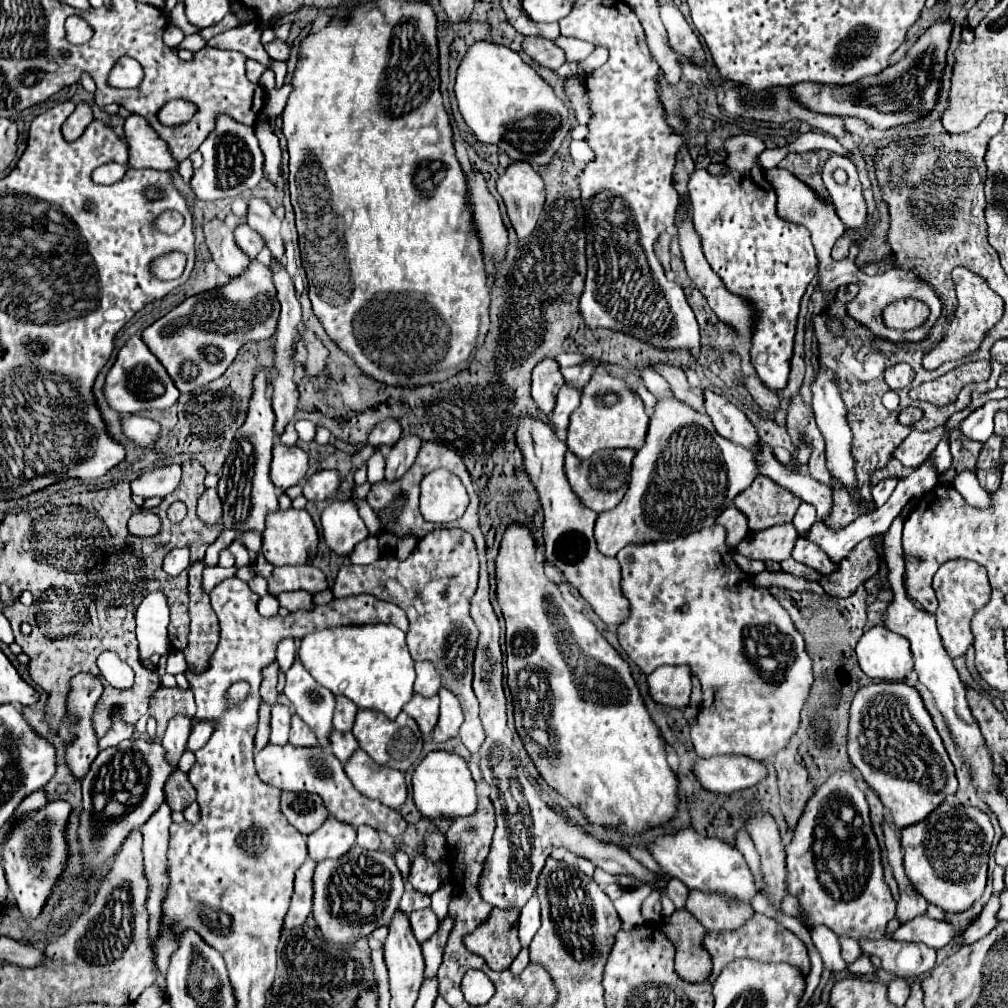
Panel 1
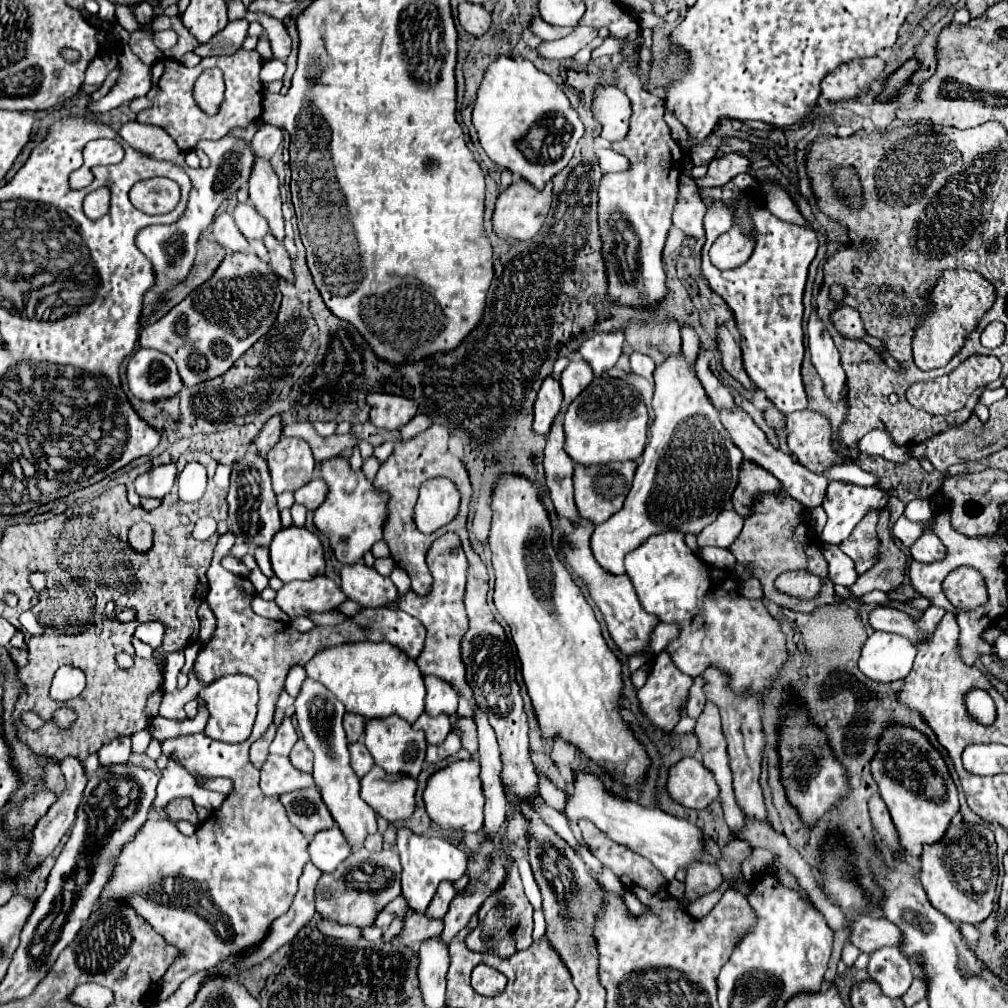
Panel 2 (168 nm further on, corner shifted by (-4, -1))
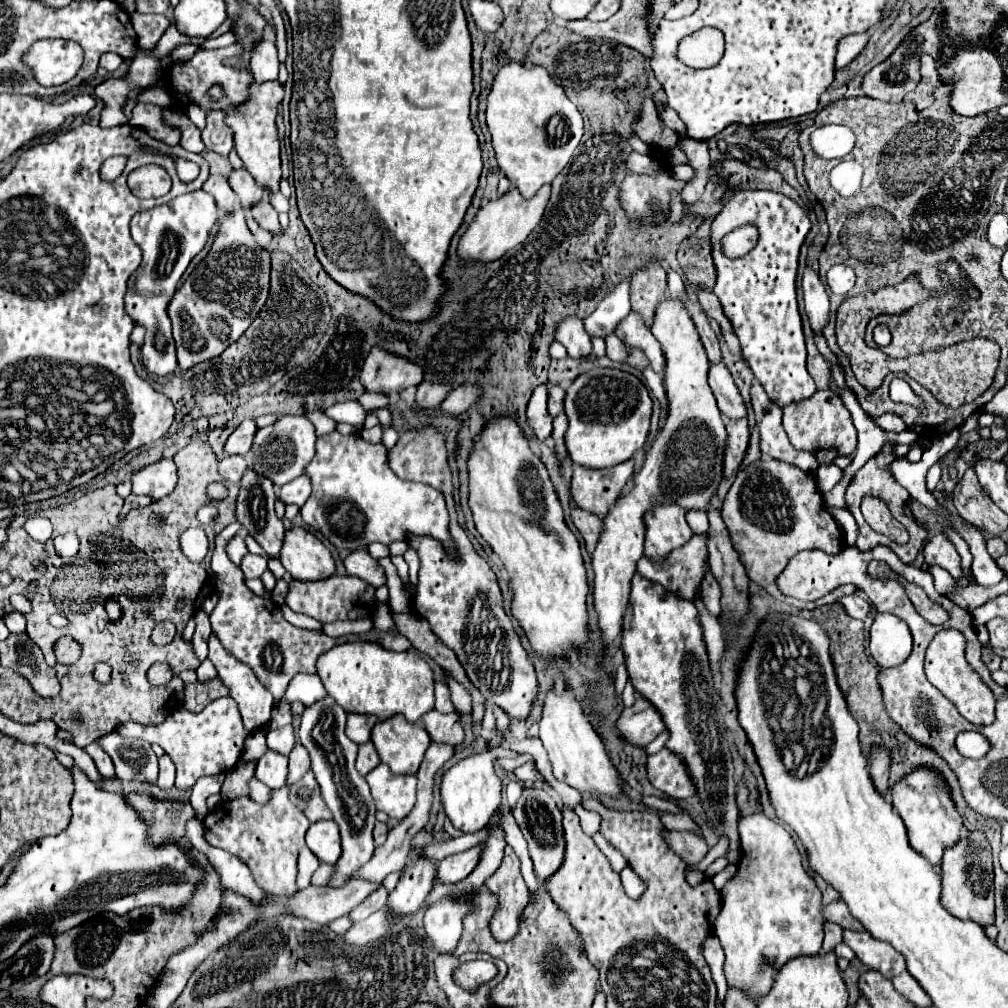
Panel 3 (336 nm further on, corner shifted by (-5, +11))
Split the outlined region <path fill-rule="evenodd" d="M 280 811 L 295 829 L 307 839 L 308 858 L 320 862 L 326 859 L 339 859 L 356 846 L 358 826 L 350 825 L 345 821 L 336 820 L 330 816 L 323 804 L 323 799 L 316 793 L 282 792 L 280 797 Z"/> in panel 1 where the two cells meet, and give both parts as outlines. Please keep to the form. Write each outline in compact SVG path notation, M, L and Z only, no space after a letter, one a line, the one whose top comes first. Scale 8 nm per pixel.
M282 792L280 811L303 836L317 831L330 816L323 799L316 793Z
M329 816L317 831L306 836L308 858L320 862L339 859L356 846L358 826Z

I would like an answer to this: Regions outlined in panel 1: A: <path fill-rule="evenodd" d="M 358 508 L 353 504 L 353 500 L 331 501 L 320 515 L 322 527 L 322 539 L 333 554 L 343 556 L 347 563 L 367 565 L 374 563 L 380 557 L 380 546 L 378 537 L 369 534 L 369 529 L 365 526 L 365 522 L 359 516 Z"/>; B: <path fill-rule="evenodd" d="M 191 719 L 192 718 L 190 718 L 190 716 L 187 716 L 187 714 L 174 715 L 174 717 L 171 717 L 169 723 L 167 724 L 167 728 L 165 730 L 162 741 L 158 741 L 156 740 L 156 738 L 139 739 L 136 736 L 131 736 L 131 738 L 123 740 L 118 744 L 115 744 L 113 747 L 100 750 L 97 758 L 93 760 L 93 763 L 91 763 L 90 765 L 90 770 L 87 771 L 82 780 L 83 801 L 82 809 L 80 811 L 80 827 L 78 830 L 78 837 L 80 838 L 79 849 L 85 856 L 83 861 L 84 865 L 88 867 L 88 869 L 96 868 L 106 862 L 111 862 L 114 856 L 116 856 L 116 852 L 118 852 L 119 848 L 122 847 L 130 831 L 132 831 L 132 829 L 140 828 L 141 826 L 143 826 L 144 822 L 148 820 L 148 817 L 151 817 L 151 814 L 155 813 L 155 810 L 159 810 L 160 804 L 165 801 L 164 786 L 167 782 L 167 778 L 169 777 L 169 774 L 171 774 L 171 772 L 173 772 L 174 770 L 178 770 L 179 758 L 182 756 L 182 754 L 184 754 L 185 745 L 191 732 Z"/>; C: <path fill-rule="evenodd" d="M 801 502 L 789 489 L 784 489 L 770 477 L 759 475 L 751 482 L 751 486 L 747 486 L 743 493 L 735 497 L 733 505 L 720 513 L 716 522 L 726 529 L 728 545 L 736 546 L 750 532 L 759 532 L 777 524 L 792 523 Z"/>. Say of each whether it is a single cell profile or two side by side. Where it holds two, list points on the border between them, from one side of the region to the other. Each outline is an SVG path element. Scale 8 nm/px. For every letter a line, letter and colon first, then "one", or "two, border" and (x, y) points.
A: two, border (369, 534), (356, 545), (345, 557)
B: two, border (160, 741), (168, 766), (172, 771)
C: two, border (735, 504), (746, 517), (747, 526), (750, 531)

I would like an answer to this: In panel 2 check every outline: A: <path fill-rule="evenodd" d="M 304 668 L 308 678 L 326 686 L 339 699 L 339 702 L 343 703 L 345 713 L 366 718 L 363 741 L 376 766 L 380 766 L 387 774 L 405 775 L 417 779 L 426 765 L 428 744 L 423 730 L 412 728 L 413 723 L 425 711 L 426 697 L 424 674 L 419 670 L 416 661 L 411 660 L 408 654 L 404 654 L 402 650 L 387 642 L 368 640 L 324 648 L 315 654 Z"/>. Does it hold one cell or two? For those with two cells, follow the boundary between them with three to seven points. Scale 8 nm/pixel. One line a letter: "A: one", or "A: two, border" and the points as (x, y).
A: two, border (366, 721), (374, 717), (386, 717), (395, 714), (411, 725)

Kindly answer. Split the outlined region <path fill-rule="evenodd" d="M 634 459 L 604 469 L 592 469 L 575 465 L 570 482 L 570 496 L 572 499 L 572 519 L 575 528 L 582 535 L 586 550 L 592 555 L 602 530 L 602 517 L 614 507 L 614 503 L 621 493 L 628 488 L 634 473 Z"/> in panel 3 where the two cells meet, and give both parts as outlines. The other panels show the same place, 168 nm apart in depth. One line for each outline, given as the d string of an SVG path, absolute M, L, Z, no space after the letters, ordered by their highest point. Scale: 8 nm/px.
M634 459L604 469L575 465L570 482L572 504L603 517L621 493L628 488L634 473Z
M572 504L571 508L571 521L574 526L576 526L575 528L577 528L578 532L582 535L581 537L584 542L586 542L586 550L592 555L602 530L602 518L596 516L596 514L592 514L592 512L580 509L575 504Z

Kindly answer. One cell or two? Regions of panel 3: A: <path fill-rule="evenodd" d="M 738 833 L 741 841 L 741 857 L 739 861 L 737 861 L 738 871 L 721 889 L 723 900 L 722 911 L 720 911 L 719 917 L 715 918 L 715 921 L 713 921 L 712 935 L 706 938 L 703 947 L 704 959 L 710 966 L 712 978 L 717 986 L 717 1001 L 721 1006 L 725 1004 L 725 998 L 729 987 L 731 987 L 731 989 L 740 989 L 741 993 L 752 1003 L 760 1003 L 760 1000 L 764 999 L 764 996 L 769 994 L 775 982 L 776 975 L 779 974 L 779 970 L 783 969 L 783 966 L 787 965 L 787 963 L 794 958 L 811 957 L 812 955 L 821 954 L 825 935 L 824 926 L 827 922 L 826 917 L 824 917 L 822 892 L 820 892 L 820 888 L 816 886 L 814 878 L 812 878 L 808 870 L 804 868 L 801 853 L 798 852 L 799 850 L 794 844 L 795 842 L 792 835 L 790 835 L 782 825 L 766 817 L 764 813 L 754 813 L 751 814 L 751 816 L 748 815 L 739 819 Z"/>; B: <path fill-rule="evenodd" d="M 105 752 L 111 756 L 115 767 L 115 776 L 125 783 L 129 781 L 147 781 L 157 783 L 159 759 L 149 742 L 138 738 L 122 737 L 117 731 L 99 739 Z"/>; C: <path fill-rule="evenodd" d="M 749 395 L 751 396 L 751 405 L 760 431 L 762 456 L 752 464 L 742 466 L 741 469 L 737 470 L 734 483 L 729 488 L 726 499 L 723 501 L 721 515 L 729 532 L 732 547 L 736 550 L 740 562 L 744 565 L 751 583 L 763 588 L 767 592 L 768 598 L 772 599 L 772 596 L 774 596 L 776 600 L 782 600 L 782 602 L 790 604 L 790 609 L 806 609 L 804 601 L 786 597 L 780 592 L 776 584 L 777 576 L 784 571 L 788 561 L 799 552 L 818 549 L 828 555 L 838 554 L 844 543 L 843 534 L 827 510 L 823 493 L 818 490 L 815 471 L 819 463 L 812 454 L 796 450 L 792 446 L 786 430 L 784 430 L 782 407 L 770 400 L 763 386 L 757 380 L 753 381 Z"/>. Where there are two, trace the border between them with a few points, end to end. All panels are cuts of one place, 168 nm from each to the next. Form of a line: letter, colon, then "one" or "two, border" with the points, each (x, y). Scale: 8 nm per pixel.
A: two, border (712, 935), (717, 938), (724, 954), (722, 971), (728, 987)
B: one
C: two, border (762, 456), (764, 454), (814, 473)

